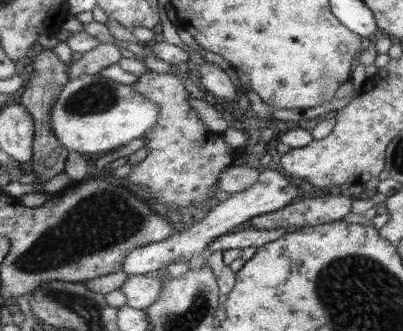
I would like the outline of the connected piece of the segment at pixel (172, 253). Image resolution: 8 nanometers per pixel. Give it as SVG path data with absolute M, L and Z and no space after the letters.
M272 166L259 170L257 181L249 188L230 194L219 202L215 208L208 210L206 215L187 230L173 232L166 240L155 242L131 250L123 260L121 272L129 275L156 275L165 272L165 267L172 261L188 262L193 256L203 255L213 240L224 236L227 231L253 217L260 217L267 213L276 212L285 205L297 200L297 188L289 184Z

